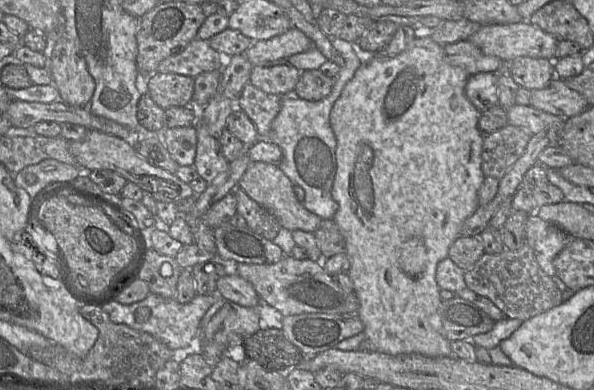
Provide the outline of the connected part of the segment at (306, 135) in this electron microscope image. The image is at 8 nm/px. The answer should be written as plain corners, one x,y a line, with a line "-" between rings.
340,37
330,38
332,40
332,45
341,54
345,61
345,64
340,67
340,71
337,76
333,77
335,78
335,83
332,87
331,93
327,97
318,101
305,100
295,95
284,96
281,102
281,109
272,122
271,130
267,138
260,138
267,139
277,144
282,149
283,159
277,166
291,179
293,184
297,184
304,189
305,200
303,202
303,206
324,220
333,219
339,208
338,203
332,197
332,188
337,172
337,139
330,124
330,113
343,88
352,79
357,69
365,61
366,57
357,49
355,44

